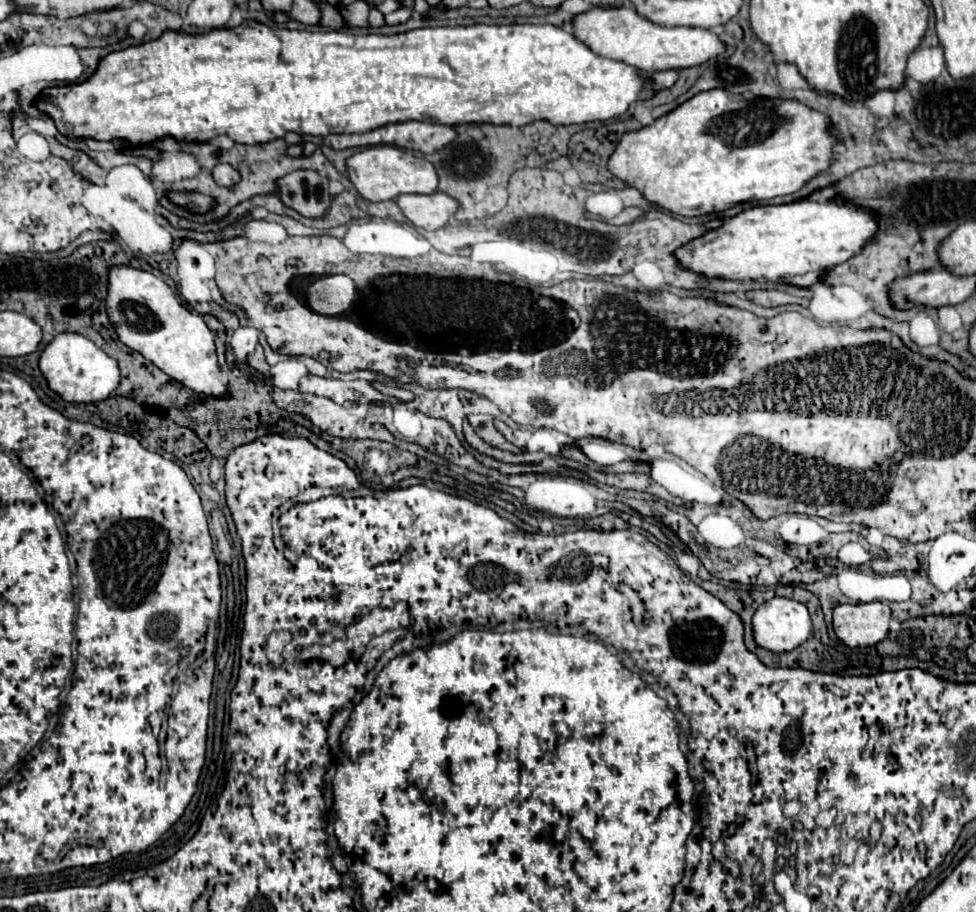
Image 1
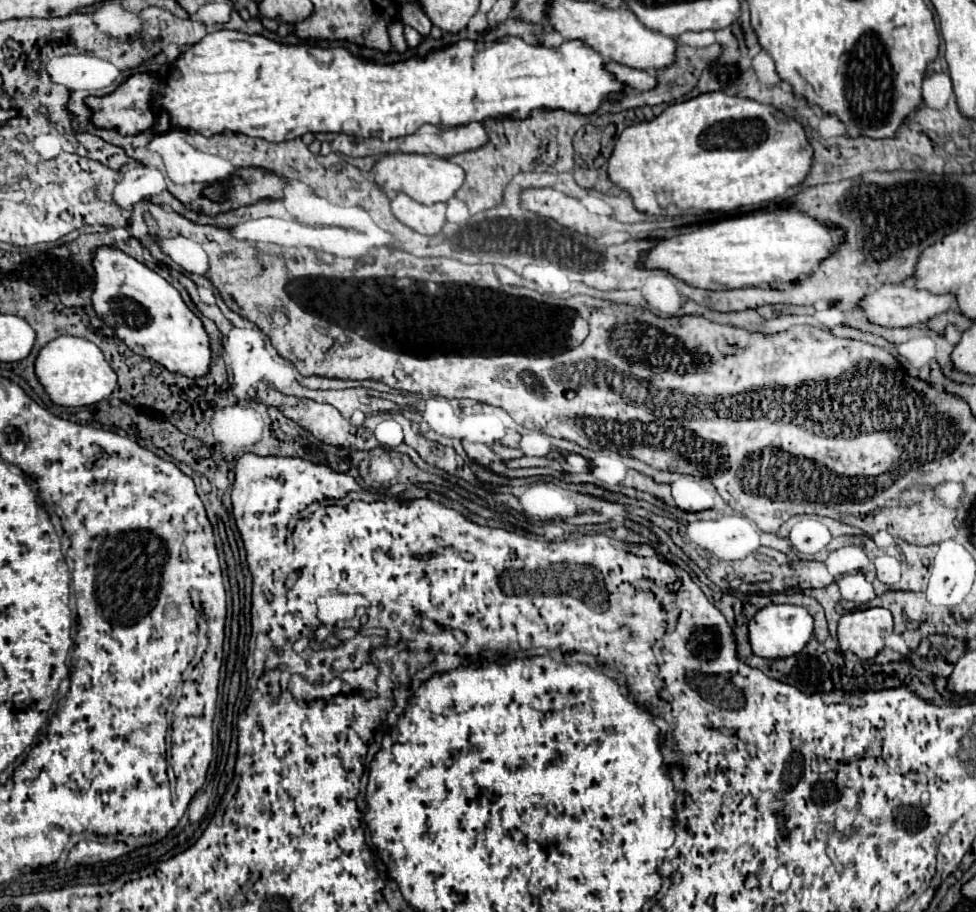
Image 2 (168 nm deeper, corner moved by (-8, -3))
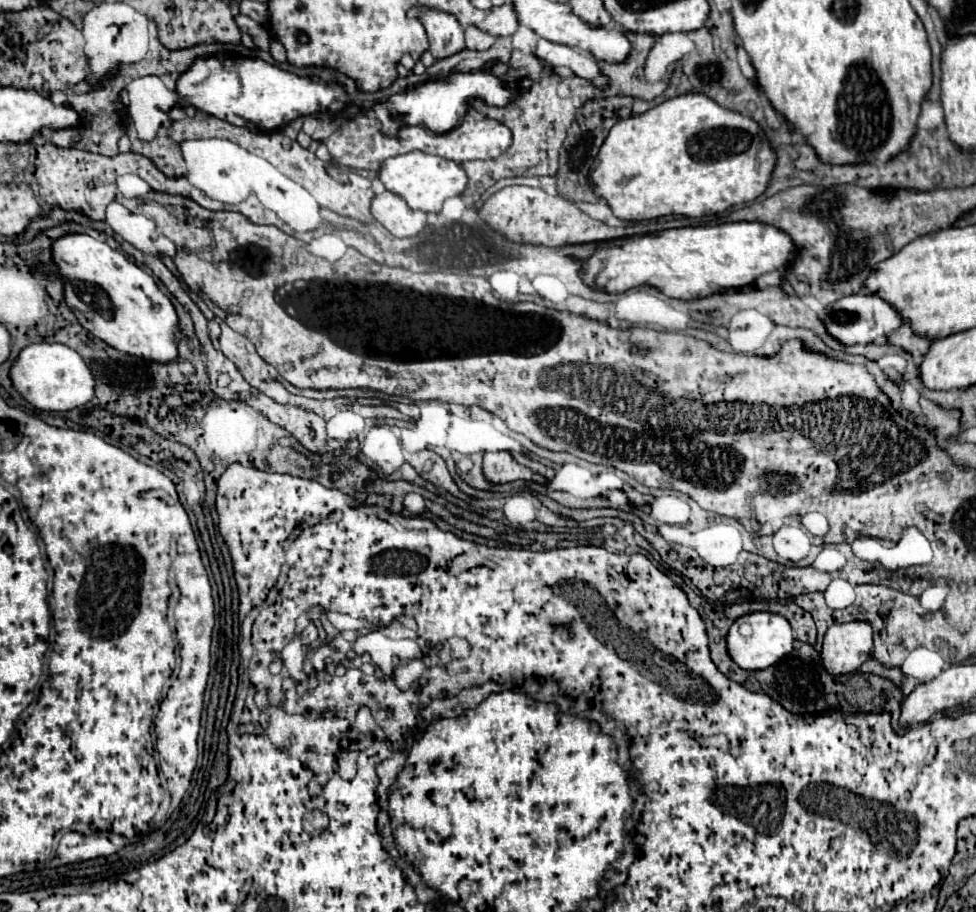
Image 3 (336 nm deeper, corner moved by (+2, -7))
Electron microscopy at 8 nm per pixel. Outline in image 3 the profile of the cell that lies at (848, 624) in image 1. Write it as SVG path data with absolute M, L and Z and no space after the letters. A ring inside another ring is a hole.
M869 621L831 625L823 641L823 665L833 675L857 671L873 651L873 627Z

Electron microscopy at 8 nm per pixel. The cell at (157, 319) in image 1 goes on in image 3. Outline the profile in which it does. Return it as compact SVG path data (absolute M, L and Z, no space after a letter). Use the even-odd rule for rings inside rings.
M65 235L57 239L53 243L53 261L65 279L65 301L89 333L133 357L155 363L177 359L177 343L181 341L179 319L173 303L161 293L149 273L123 253L89 235Z

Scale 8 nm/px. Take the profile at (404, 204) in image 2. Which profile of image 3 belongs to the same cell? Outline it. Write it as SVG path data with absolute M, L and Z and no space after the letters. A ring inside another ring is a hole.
M385 191L373 199L371 213L395 237L413 237L427 227L427 213L409 209L407 203L391 191Z

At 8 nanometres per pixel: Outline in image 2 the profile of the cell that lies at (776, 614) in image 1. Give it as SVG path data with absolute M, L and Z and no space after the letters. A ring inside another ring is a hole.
M767 605L749 619L749 645L753 655L763 659L785 659L797 655L813 635L813 619L799 605Z

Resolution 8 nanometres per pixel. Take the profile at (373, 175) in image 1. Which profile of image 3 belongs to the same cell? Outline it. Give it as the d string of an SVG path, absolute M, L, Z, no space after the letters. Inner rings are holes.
M411 151L399 157L391 157L383 163L379 169L379 179L385 185L387 191L393 191L395 195L401 195L405 203L411 209L421 209L421 211L441 211L441 205L449 197L457 197L463 193L467 185L467 175L455 161L447 161L443 157L427 155L421 151Z

